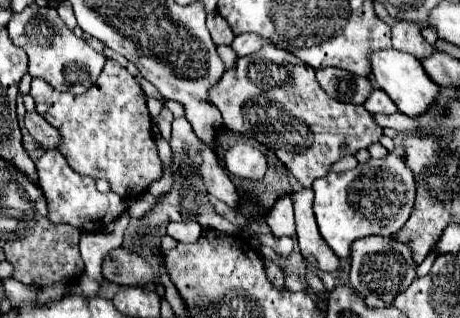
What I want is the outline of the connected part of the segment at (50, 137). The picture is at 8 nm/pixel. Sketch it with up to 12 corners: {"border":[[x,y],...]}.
{"border":[[37,112],[25,114],[25,128],[45,150],[57,150],[61,134]]}

